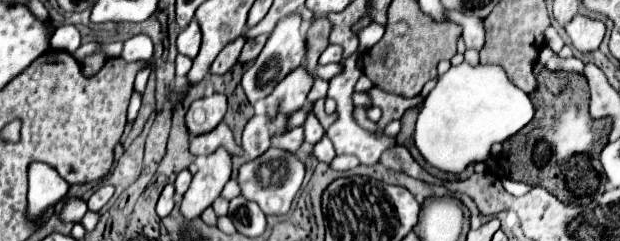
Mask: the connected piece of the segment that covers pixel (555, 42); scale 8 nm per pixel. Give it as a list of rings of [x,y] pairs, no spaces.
[[[549,28],[547,32],[545,32],[545,38],[547,38],[547,46],[557,54],[557,52],[561,52],[561,48],[565,46],[565,42],[561,40],[561,36],[553,30],[553,28]]]

